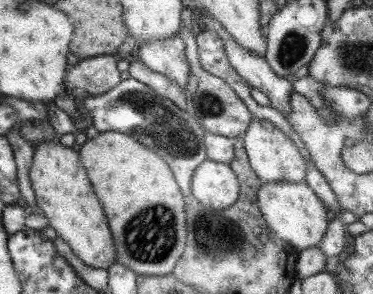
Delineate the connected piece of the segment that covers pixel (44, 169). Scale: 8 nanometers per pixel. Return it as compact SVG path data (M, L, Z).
M57 140L38 144L33 154L33 164L29 168L29 179L37 197L37 205L48 219L52 236L65 240L73 253L89 267L108 270L117 262L117 249L109 233L107 217L80 162L79 154L73 147L63 146Z

